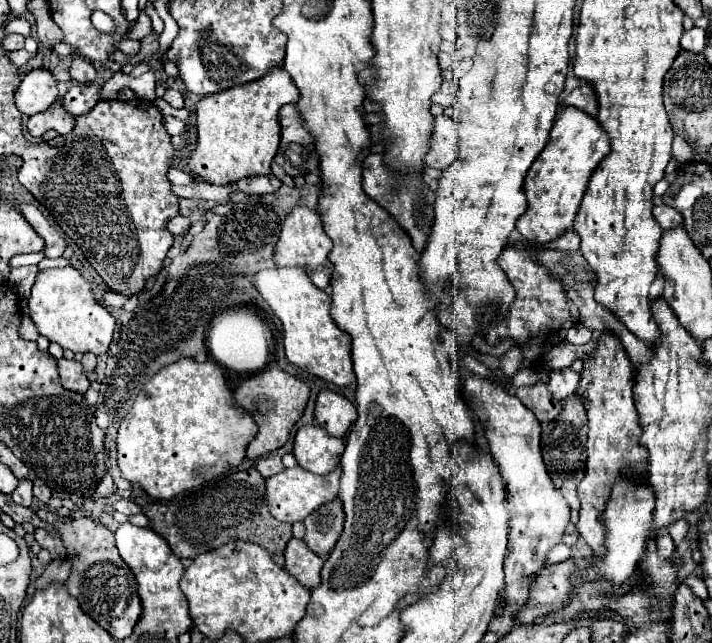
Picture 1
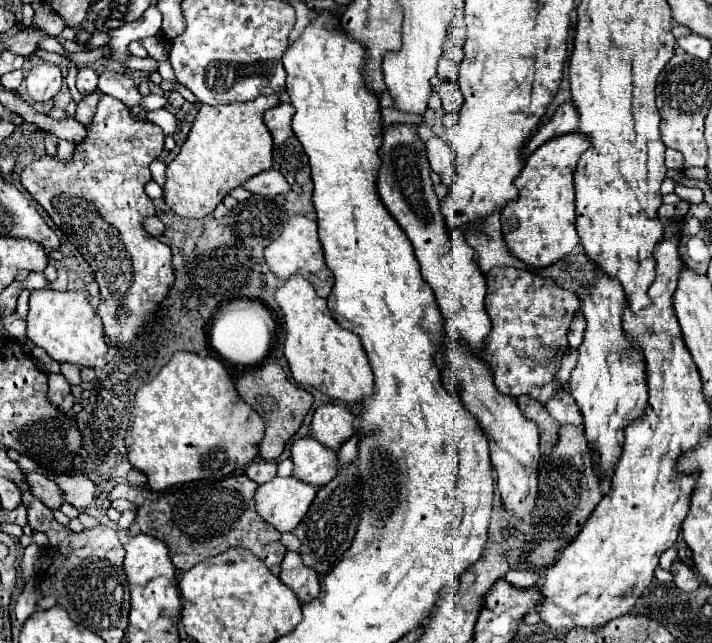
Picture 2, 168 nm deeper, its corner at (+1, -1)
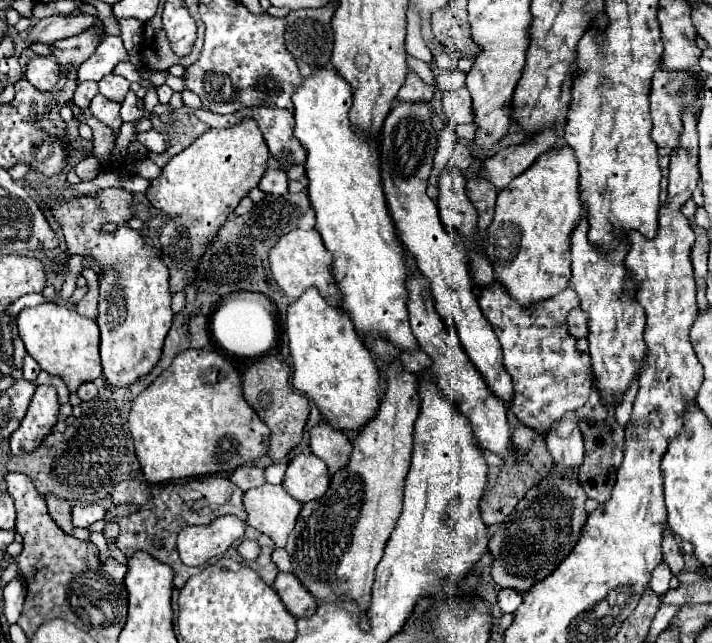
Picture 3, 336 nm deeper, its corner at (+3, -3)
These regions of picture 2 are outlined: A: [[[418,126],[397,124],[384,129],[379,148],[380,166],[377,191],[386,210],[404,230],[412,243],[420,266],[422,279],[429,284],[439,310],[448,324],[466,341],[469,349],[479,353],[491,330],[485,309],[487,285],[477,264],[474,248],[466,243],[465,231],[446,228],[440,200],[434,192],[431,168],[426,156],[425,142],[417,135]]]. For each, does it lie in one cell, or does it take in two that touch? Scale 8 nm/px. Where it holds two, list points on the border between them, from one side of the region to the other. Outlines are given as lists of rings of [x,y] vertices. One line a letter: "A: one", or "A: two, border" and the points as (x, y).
A: one

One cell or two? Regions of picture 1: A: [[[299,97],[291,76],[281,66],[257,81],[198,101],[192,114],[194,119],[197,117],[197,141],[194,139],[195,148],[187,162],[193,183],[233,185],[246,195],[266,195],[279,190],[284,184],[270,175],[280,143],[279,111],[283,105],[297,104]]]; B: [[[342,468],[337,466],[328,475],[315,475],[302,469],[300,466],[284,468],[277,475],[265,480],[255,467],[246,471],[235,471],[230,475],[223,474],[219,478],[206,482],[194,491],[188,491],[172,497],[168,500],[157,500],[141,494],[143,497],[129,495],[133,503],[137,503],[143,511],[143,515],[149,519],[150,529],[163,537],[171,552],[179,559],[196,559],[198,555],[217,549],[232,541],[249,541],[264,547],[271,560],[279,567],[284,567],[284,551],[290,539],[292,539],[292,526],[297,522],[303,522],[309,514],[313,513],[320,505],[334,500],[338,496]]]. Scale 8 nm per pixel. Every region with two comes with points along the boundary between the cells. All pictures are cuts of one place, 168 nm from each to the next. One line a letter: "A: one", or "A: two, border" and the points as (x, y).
A: two, border (269, 174), (255, 174), (243, 177), (233, 185)
B: two, border (266, 480), (264, 483), (264, 495), (268, 511), (279, 520), (287, 522), (291, 526)

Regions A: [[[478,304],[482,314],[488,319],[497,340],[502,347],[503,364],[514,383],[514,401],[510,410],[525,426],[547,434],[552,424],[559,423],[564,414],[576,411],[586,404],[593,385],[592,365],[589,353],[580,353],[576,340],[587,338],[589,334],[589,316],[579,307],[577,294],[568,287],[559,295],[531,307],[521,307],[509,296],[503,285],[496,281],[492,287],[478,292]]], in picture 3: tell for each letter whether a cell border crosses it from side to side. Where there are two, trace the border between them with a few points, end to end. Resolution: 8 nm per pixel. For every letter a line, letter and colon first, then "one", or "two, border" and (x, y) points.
A: two, border (578, 307), (574, 307), (566, 317), (568, 331), (576, 339)

